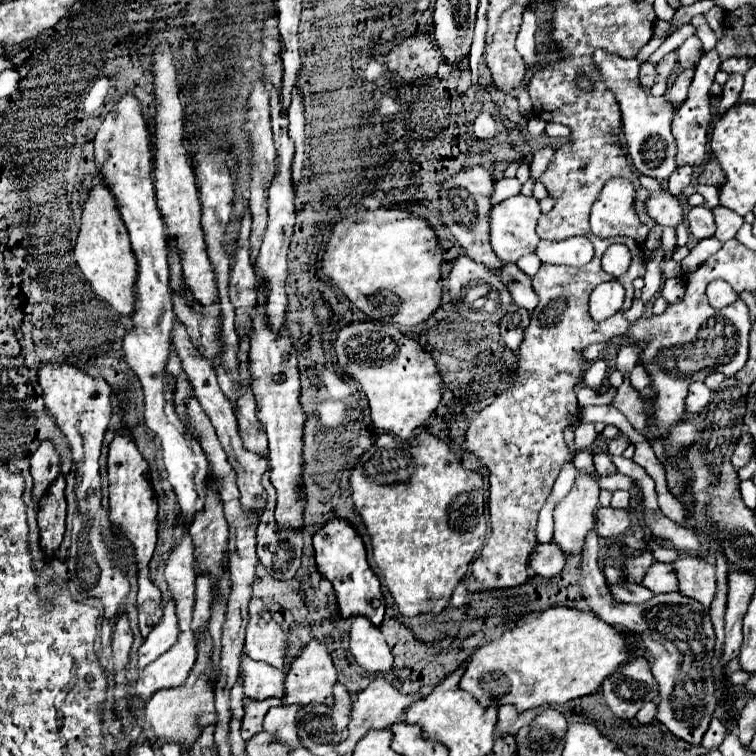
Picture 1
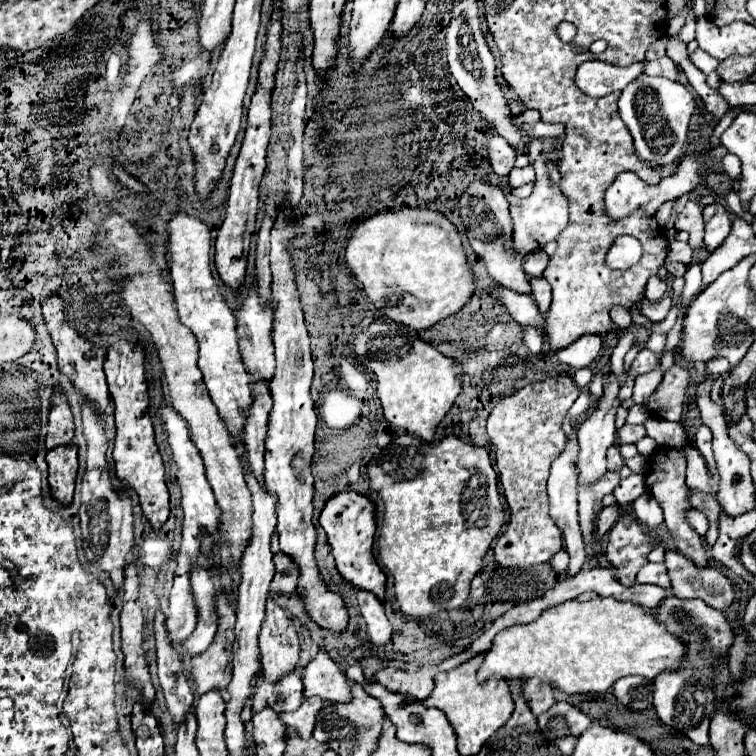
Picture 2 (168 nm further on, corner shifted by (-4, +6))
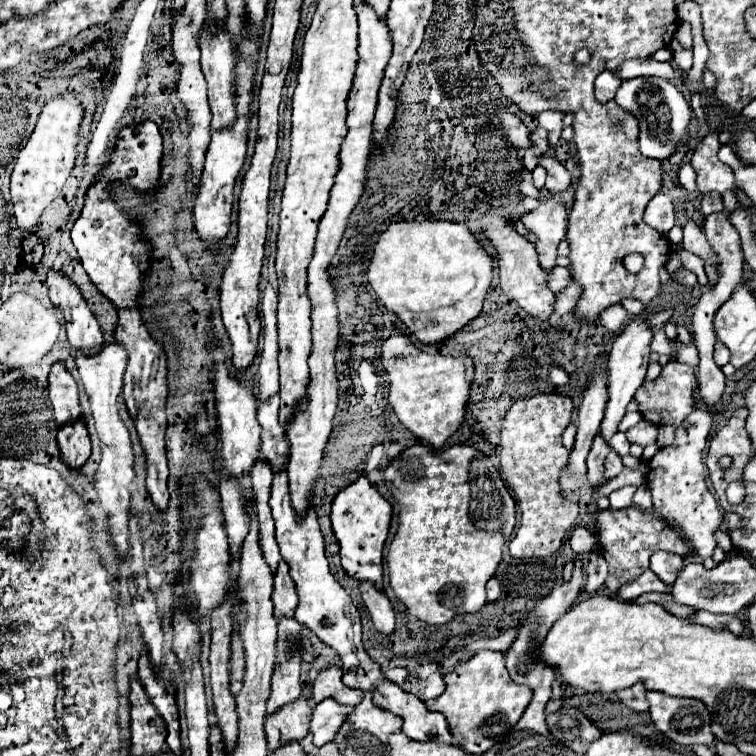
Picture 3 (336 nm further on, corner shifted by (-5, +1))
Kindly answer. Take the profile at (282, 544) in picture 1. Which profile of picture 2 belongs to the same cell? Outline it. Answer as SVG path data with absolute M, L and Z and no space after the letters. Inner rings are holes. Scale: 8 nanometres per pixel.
M278 534L272 536L272 552L274 552L274 564L276 564L276 576L272 580L272 594L290 594L296 590L300 568L292 560L292 556L278 550Z

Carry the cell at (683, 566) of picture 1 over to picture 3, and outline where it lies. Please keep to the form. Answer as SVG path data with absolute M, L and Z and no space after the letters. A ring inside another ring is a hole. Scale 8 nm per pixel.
M697 407L691 411L681 427L677 427L673 445L659 449L649 461L647 475L647 485L653 495L653 511L671 525L679 527L687 545L693 547L703 559L711 557L713 549L717 549L717 539L713 535L719 531L723 521L723 509L707 487L707 467L703 463L703 451L713 427L713 417L715 411L711 407Z

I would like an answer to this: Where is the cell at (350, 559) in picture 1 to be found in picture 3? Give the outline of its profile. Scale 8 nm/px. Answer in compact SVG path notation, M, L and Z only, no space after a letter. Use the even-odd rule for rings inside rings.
M363 475L355 483L339 491L333 501L331 523L333 533L341 545L341 565L349 577L357 581L373 581L377 589L383 587L383 547L389 535L391 517L391 503Z

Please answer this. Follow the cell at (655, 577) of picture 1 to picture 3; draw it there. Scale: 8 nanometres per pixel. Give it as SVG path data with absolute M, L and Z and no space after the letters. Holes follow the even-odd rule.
M647 569L645 573L641 573L639 577L635 577L633 581L629 581L627 585L623 585L621 589L619 589L619 599L623 599L623 601L633 601L633 599L637 599L639 595L643 595L643 593L649 593L649 591L667 591L667 585L663 585L663 581L651 571L651 569Z

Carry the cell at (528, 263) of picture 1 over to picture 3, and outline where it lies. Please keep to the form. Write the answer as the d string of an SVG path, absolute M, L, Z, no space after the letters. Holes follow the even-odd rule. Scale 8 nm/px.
M555 267L555 271L549 275L549 289L553 293L563 291L571 283L571 273L565 267Z

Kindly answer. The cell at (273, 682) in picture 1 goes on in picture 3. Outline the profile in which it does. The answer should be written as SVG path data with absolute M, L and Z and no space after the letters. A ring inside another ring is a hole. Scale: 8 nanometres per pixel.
M299 697L297 701L293 701L293 705L285 705L285 709L281 709L281 713L273 713L273 717L267 715L265 733L269 741L269 751L273 753L291 741L301 741L309 733L309 717L311 717L311 707L305 697Z

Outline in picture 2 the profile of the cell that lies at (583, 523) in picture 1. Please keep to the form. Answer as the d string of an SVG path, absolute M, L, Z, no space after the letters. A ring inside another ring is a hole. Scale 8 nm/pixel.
M610 374L610 384L604 388L604 396L598 400L596 410L580 424L578 428L578 444L580 444L580 452L578 452L578 462L576 462L576 470L578 470L578 488L590 486L592 482L600 480L608 468L606 468L606 450L608 446L614 444L614 418L616 418L616 408L620 406L620 402L616 400L616 394L620 390L618 380Z

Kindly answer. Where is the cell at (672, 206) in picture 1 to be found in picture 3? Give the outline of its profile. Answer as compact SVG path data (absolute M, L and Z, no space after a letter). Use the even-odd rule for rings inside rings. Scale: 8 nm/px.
M687 219L687 225L683 227L683 245L689 253L695 253L705 261L705 271L709 275L709 285L715 285L717 279L719 279L719 273L717 273L719 257L715 255L715 251L707 243L707 237L703 235L703 231L691 219Z

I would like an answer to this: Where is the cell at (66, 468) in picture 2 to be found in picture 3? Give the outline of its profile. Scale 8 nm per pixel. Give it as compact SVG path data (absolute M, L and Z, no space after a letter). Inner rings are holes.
M83 419L73 421L69 425L61 425L57 433L57 443L61 449L61 459L75 469L81 467L91 455L91 441Z

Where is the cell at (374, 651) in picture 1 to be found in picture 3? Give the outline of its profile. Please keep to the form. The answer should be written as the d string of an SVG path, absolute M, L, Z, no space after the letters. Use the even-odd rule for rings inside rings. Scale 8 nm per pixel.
M371 581L361 583L361 597L367 605L367 611L371 613L373 625L377 631L389 635L395 629L395 611L391 607L389 597L385 591L379 591Z

